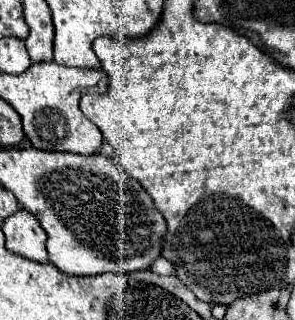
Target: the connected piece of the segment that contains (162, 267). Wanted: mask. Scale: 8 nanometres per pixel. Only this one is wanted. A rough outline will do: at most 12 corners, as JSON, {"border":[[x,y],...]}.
{"border":[[165,258],[149,266],[155,274],[175,274],[173,264]]}

